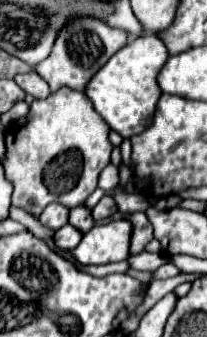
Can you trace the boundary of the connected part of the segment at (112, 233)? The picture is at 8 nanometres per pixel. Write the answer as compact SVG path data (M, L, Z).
M126 218L108 224L96 224L82 242L72 250L80 264L108 264L126 260L128 242L132 238L132 224Z

